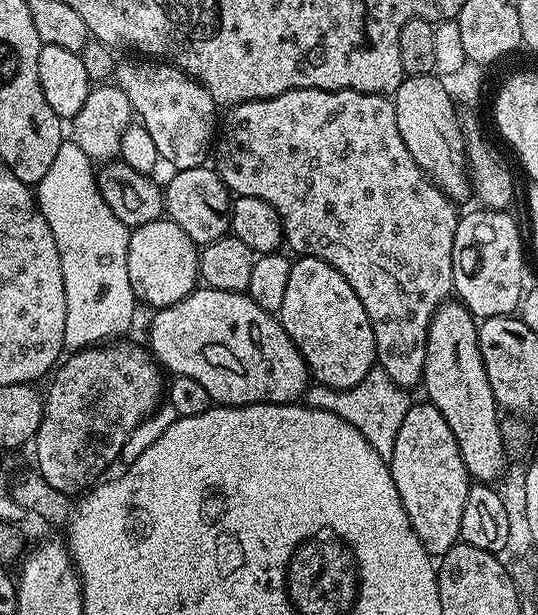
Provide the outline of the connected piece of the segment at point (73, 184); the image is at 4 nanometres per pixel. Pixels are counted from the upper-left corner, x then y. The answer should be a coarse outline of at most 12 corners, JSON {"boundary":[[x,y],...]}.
{"boundary":[[64,139],[34,189],[61,257],[70,351],[119,340],[131,230]]}

